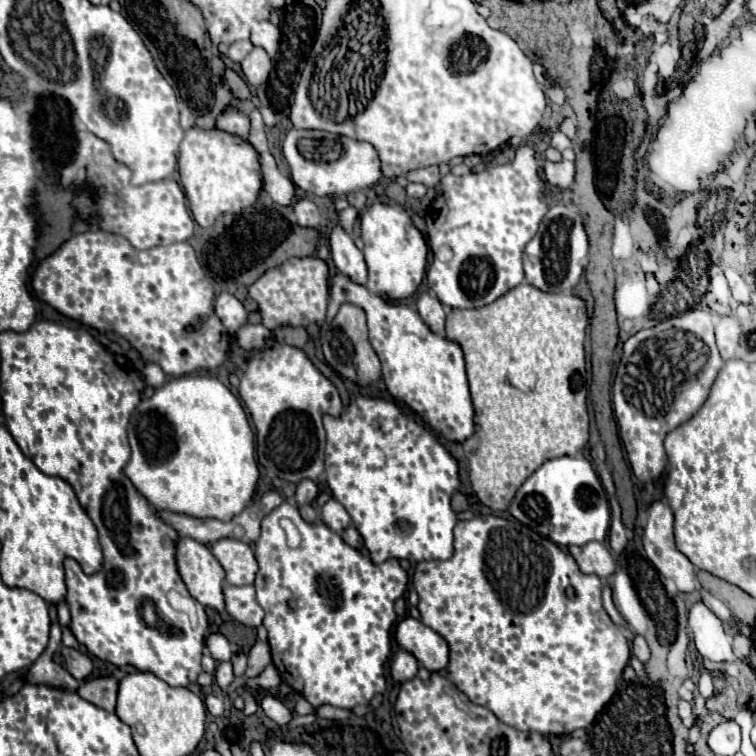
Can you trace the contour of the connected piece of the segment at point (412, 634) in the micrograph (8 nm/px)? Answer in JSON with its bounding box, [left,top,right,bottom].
[395,616,449,672]

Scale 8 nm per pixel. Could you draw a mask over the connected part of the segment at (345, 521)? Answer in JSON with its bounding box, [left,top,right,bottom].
[321,498,351,534]

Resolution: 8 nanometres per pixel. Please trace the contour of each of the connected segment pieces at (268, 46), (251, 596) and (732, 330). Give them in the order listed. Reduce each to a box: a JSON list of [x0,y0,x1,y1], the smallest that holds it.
[[251,22,281,61],[223,586,263,626],[715,316,741,360]]

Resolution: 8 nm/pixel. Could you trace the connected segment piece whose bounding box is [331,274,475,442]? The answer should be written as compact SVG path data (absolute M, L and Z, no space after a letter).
M337 274L331 280L331 300L337 306L351 302L365 310L369 342L381 360L383 380L395 402L411 408L447 440L465 442L475 432L465 360L461 348L455 342L433 334L415 310L371 294L365 286L353 284L347 276Z

